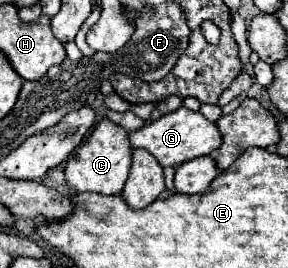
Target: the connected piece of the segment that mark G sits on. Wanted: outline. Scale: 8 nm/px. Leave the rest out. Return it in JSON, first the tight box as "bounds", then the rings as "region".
{"bounds":[128,108,222,166],"region":[[[178,108],[172,114],[166,114],[146,126],[142,126],[136,132],[128,134],[132,148],[148,150],[162,166],[180,166],[188,160],[194,160],[198,156],[210,156],[218,150],[218,144],[222,144],[222,136],[216,128],[216,124],[208,122],[200,112],[192,112],[188,108]]]}

